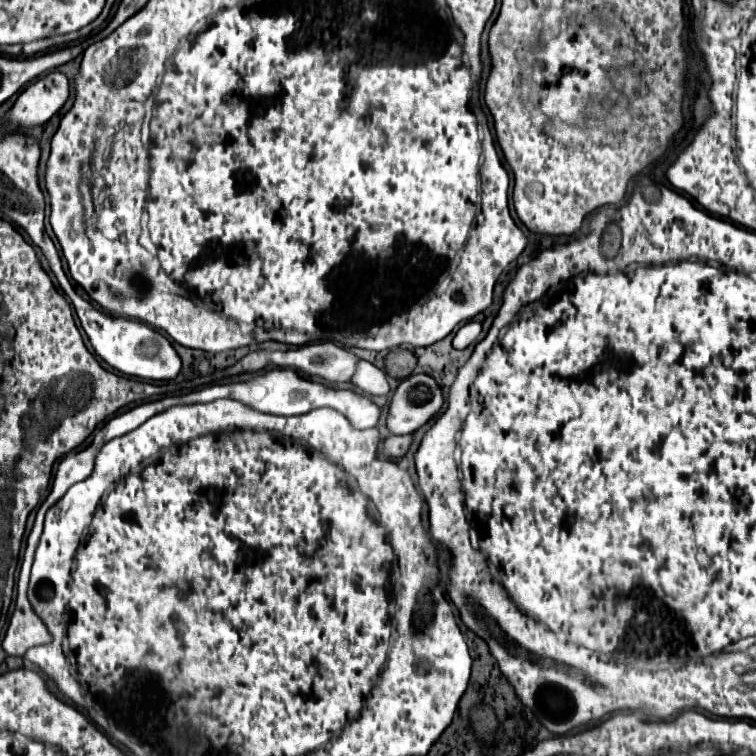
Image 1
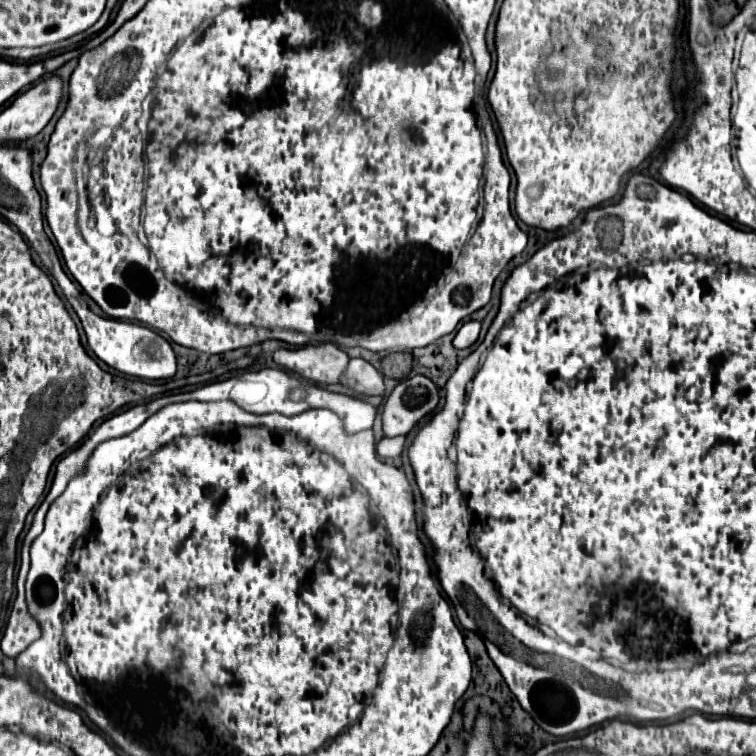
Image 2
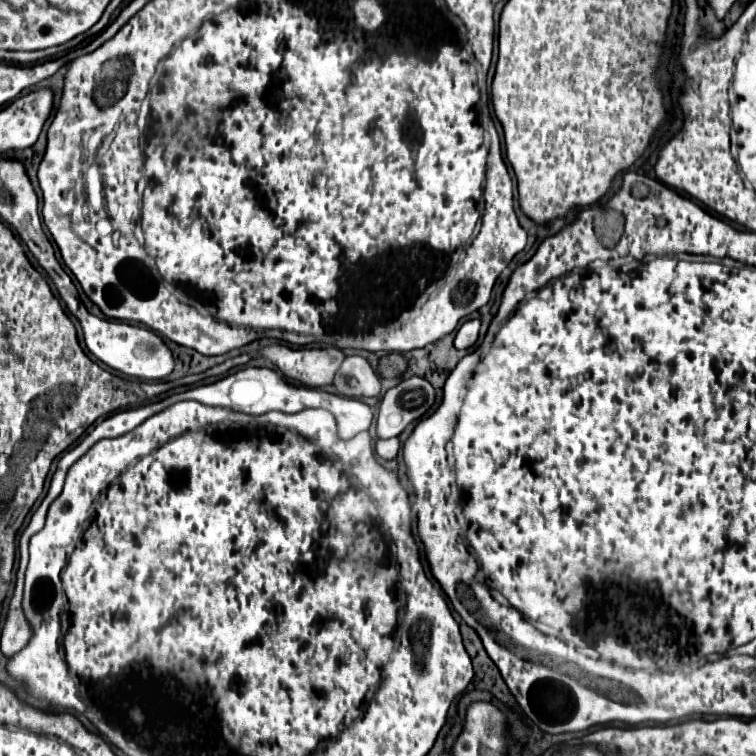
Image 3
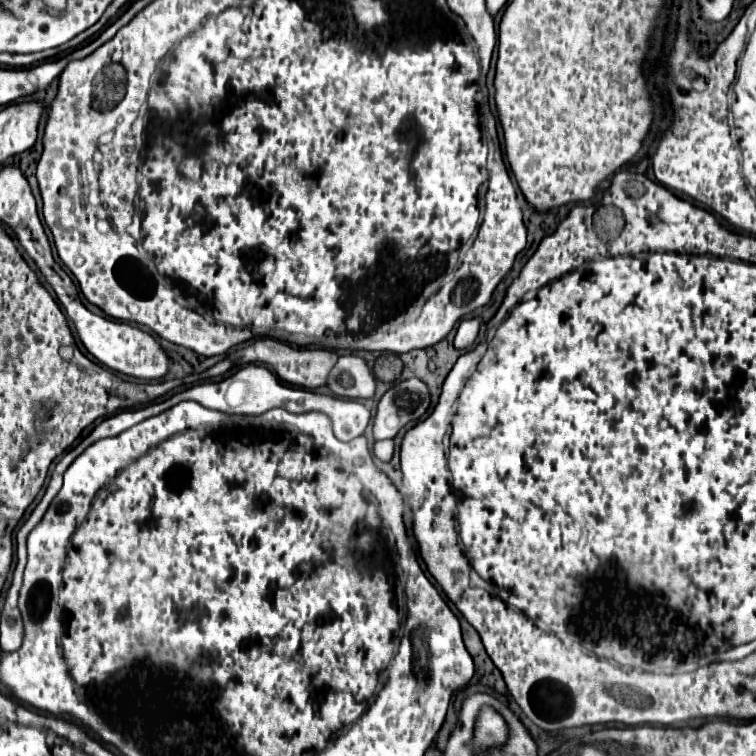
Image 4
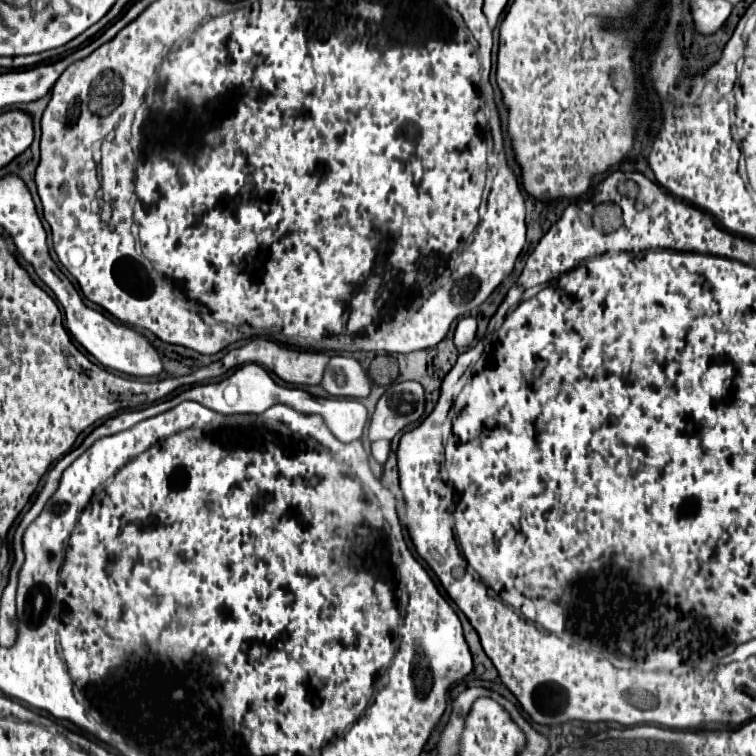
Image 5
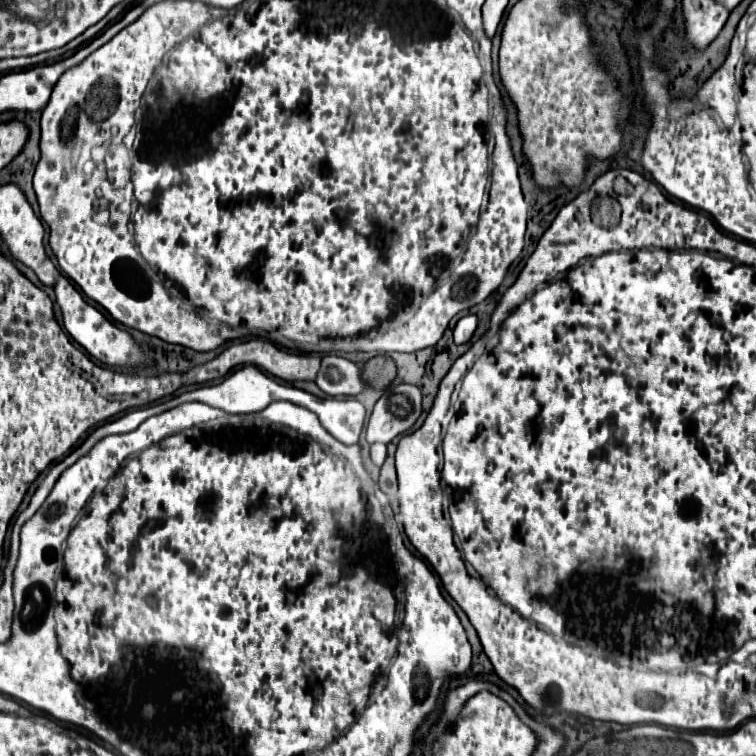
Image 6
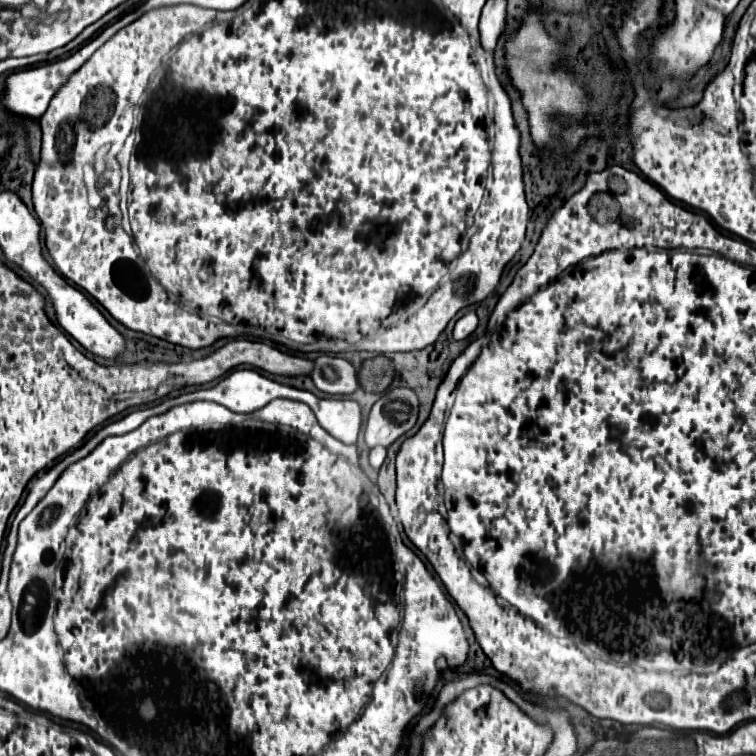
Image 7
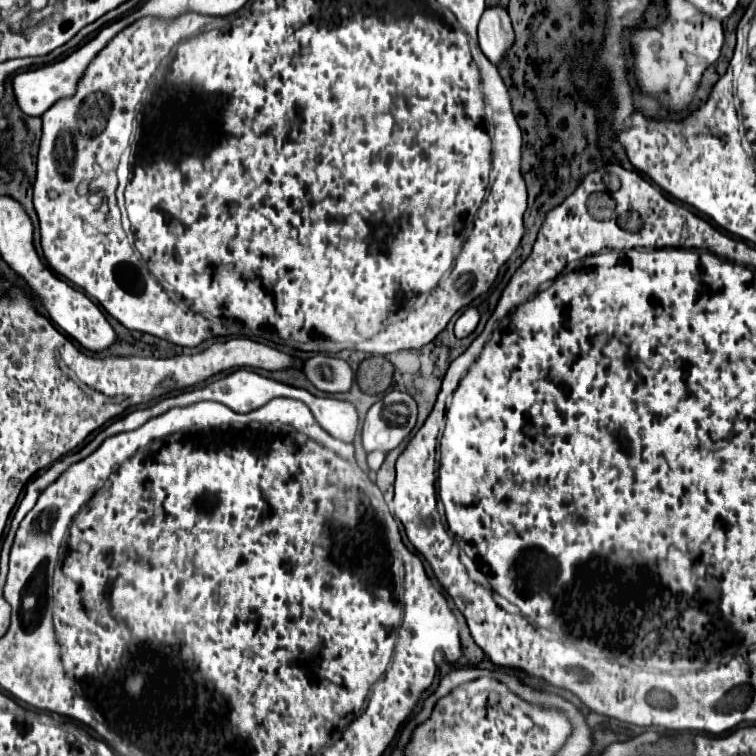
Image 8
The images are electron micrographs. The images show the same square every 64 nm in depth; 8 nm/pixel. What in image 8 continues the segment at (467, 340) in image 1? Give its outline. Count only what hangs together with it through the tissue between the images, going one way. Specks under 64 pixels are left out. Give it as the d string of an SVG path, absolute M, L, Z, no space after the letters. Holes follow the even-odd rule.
M474 306L466 308L462 312L462 316L456 320L456 326L454 326L456 338L464 338L464 336L472 334L476 330L476 326L478 326L478 320L480 320L480 312Z

